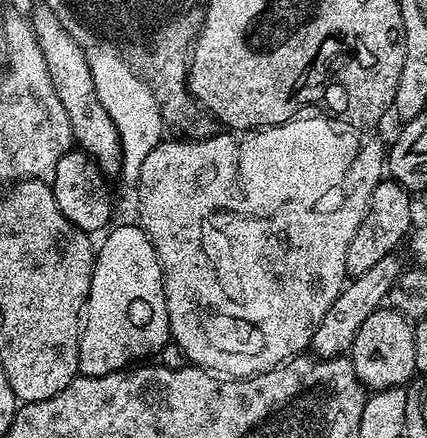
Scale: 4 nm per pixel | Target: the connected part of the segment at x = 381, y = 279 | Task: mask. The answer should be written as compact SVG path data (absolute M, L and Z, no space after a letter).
M393 254L382 258L382 262L377 262L371 270L366 270L366 274L358 274L345 283L338 298L334 298L330 310L326 310L326 318L322 318L322 322L318 322L318 330L314 330L310 348L319 359L329 360L351 353L352 343L354 338L358 338L362 322L366 322L366 318L370 318L370 314L377 312L387 301L388 292L400 277L402 265L398 257L399 255Z

